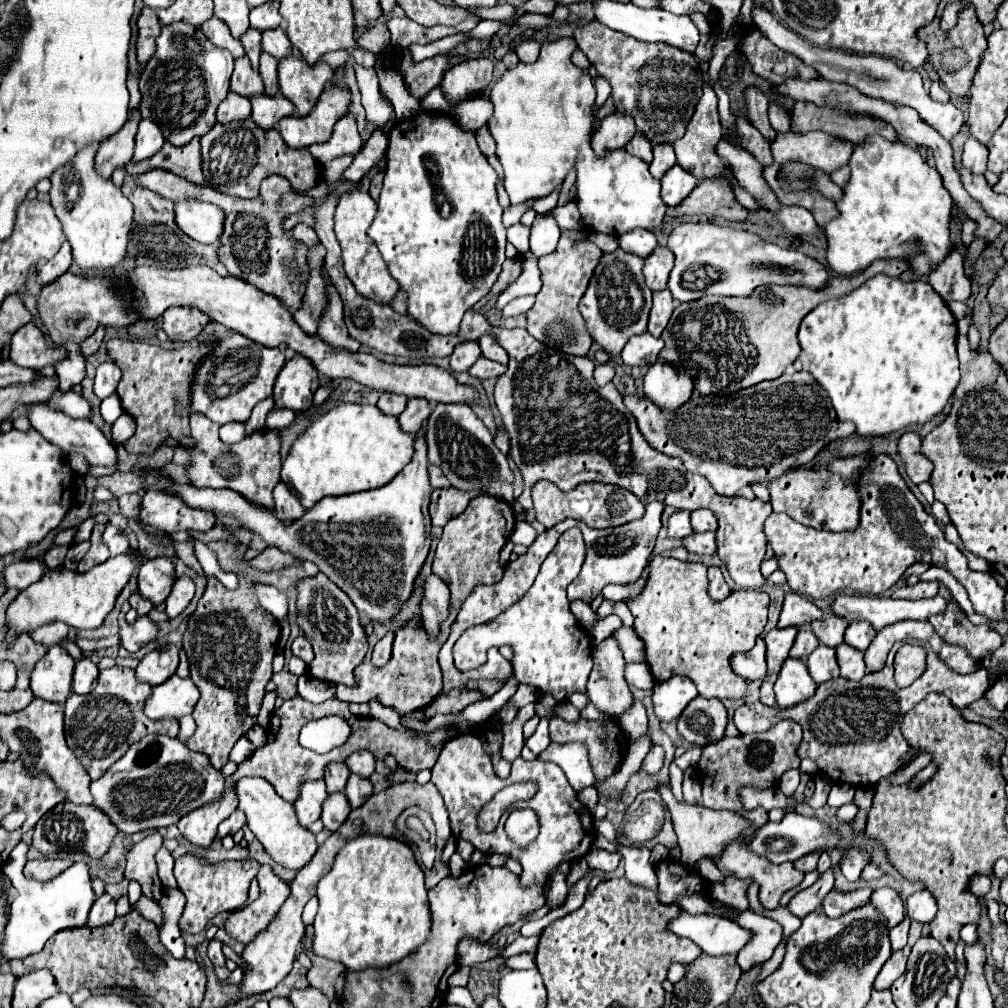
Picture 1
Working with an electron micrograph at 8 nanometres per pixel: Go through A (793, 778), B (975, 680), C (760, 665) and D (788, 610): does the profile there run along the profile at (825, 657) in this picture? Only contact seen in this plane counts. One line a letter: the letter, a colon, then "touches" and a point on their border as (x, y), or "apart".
A: apart
B: touches (828, 680)
C: apart
D: apart

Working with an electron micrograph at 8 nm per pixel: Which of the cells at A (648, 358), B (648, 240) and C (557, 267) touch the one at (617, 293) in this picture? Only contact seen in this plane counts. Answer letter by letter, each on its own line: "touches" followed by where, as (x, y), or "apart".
A: touches (628, 340)
B: touches (631, 253)
C: touches (582, 296)

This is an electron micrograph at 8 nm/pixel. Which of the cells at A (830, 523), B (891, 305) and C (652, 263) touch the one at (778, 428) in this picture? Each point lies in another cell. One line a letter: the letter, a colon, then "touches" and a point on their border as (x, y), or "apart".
A: touches (786, 472)
B: touches (831, 401)
C: apart

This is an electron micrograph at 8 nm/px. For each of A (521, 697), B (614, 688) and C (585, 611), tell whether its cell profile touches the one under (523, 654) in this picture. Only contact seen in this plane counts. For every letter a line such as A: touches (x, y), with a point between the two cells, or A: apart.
A: touches (531, 686)
B: touches (591, 668)
C: touches (576, 617)

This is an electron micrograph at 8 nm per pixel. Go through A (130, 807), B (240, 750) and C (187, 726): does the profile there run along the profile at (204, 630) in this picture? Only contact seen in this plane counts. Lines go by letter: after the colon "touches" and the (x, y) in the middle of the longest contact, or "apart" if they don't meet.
A: touches (204, 753)
B: touches (233, 745)
C: touches (195, 727)

